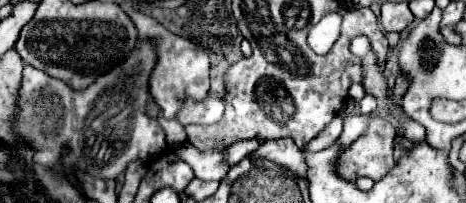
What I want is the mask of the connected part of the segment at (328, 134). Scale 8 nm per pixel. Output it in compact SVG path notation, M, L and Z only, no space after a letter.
M337 116L319 136L315 136L307 146L302 149L304 156L307 155L307 152L317 152L317 150L323 150L323 148L329 148L341 134L341 126L343 126L343 120L341 116Z

